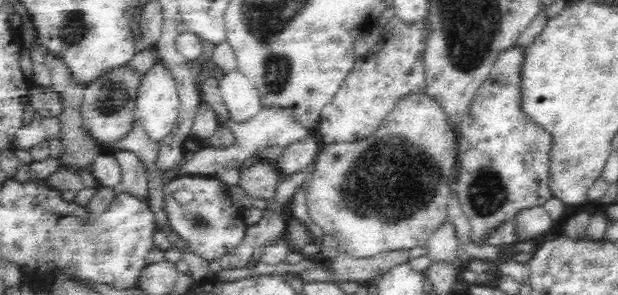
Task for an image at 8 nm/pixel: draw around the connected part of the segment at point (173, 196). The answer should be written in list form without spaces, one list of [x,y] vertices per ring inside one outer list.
[[[179,176],[161,188],[166,224],[179,235],[191,253],[205,261],[215,261],[237,247],[248,230],[243,220],[242,209],[236,208],[229,198],[227,186],[209,176]]]

